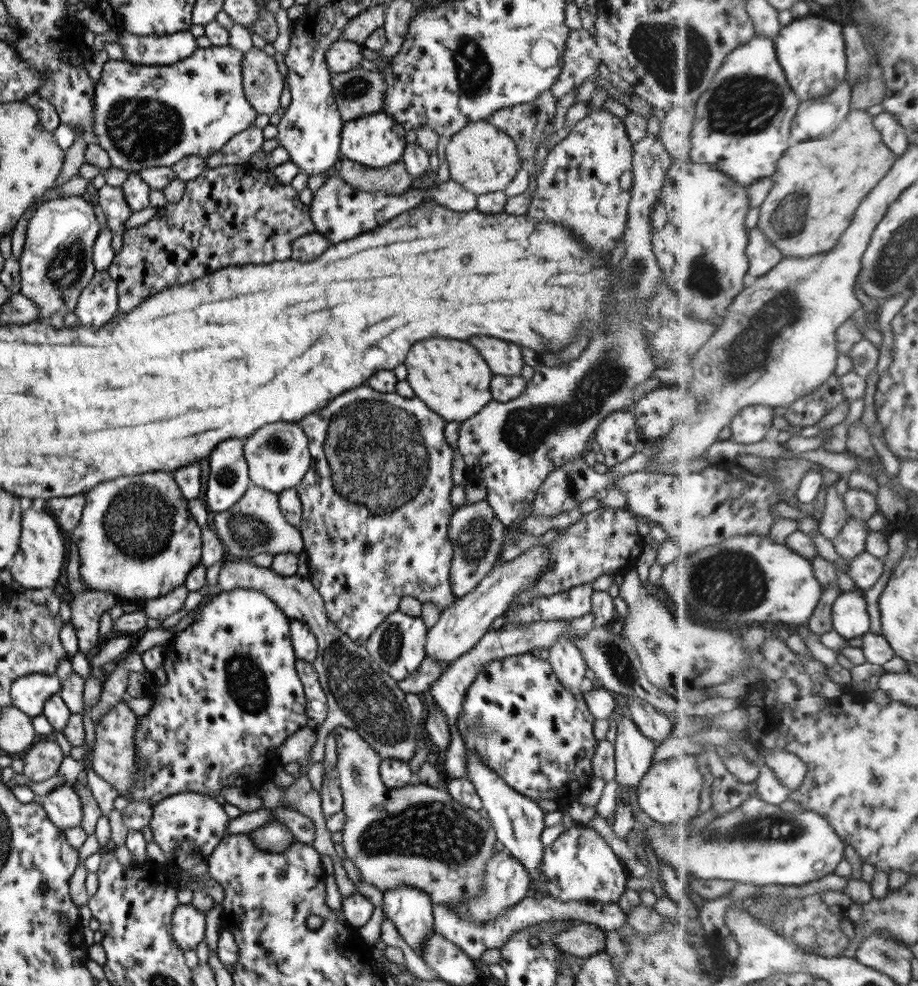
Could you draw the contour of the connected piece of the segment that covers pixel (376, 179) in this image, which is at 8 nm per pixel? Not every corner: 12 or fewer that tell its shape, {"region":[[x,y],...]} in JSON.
{"region":[[339,159],[339,178],[363,192],[401,194],[412,176],[400,161],[371,168]]}

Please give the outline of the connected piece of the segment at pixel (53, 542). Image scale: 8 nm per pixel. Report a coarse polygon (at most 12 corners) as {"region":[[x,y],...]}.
{"region":[[23,510],[7,566],[25,590],[50,591],[67,561],[47,512]]}

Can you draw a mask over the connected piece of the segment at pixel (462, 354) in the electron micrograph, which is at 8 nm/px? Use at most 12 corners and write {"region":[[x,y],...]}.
{"region":[[421,340],[403,364],[415,396],[461,423],[492,401],[477,350]]}

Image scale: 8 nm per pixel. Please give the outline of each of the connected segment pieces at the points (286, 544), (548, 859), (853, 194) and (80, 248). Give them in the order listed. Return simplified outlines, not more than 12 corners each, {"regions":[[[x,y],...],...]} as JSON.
{"regions":[[[250,485],[212,529],[225,553],[298,554],[274,492]],[[573,824],[543,849],[536,891],[617,903],[626,868]],[[866,109],[780,158],[758,227],[835,248],[899,156]],[[79,195],[35,208],[20,289],[39,311],[73,313],[93,278],[99,223]]]}

